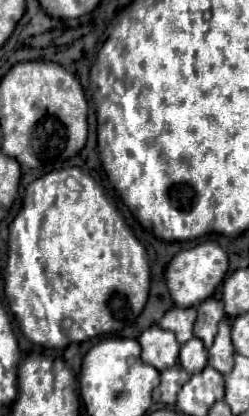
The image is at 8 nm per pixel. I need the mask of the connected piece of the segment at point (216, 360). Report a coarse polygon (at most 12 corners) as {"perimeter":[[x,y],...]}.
{"perimeter":[[231,320],[219,322],[209,350],[209,366],[221,374],[233,368]]}

